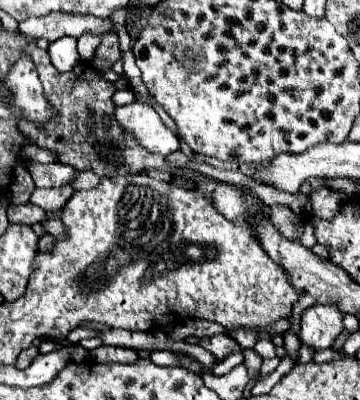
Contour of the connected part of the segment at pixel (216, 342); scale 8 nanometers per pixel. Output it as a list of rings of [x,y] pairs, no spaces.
[[[226,335],[206,337],[206,339],[202,339],[202,347],[204,347],[204,349],[208,349],[210,353],[214,353],[218,361],[226,359],[226,357],[228,357],[228,355],[232,355],[232,353],[242,351],[242,347],[240,347],[232,337],[226,337]]]

